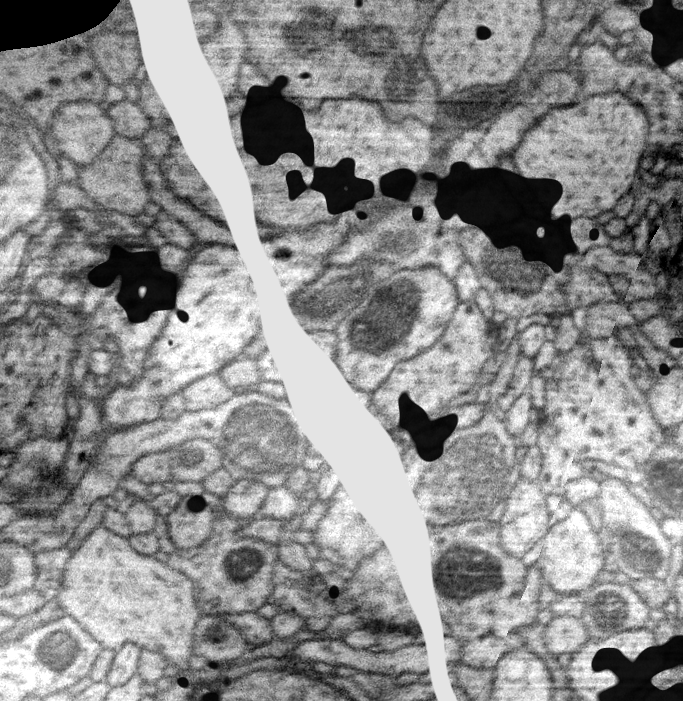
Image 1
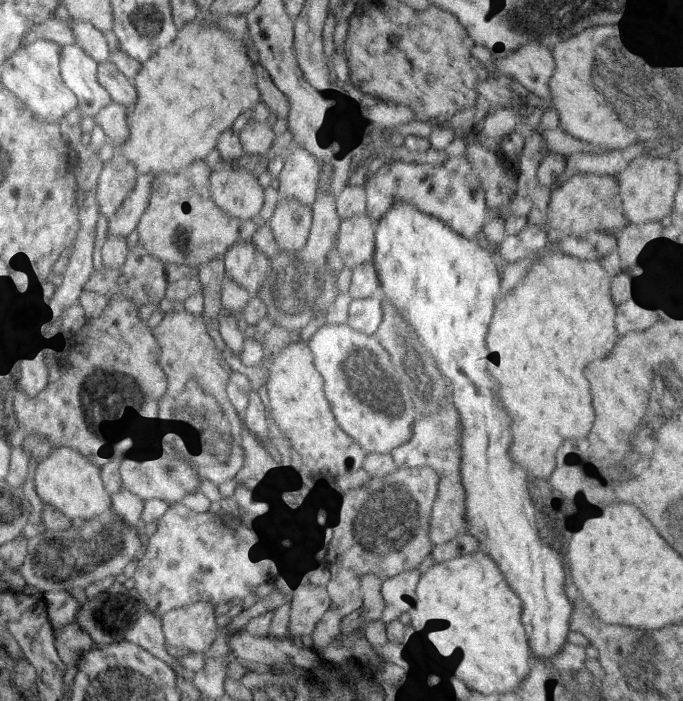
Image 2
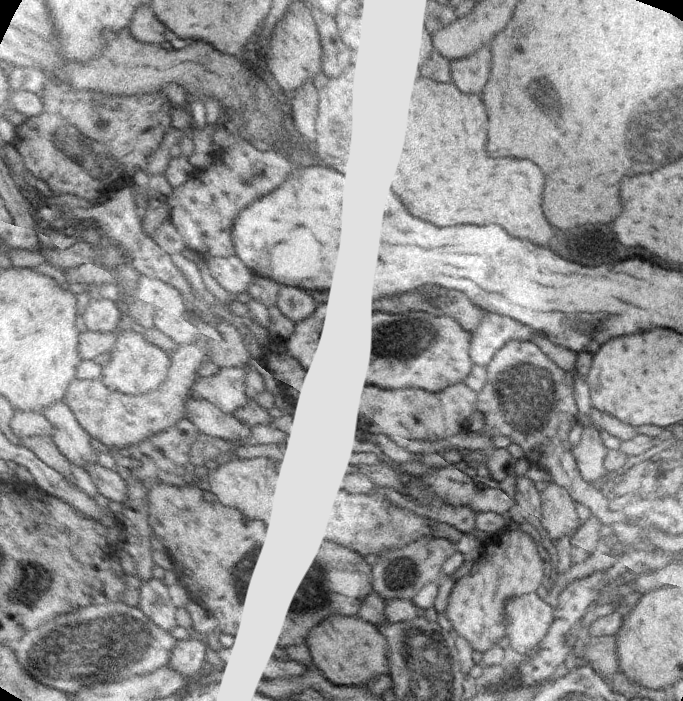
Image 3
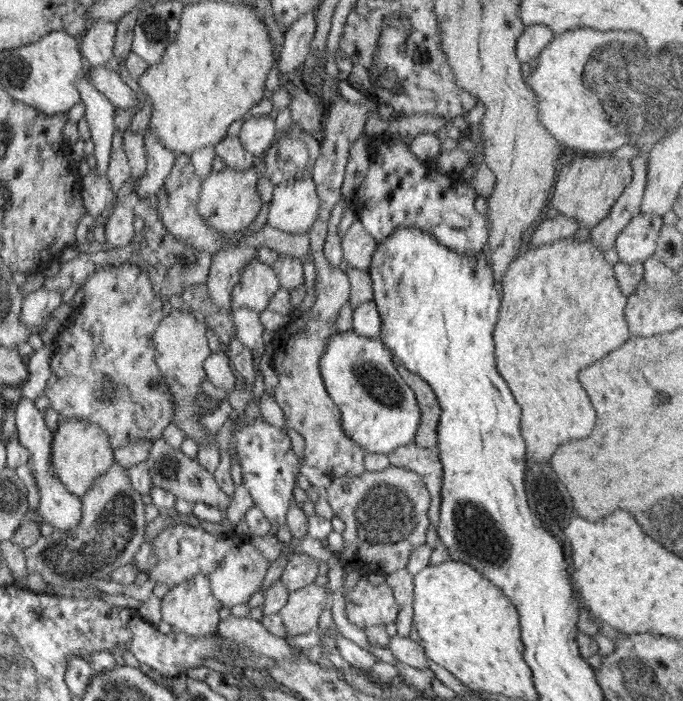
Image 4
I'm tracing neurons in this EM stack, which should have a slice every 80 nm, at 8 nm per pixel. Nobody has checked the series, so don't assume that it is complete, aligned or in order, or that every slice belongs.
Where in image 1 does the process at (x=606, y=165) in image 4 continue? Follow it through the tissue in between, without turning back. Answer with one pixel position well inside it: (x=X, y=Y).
(x=115, y=180)

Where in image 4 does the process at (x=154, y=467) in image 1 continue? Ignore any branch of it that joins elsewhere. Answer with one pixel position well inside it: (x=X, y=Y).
(x=294, y=207)

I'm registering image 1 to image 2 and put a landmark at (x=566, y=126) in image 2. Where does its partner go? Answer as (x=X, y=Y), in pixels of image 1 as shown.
(x=40, y=221)

